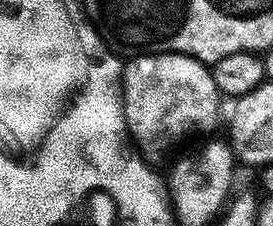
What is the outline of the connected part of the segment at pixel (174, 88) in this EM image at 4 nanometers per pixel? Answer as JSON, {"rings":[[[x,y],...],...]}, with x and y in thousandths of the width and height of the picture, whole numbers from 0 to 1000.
{"rings":[[[502,235],[484,257],[447,323],[451,482],[476,619],[535,690],[590,686],[659,615],[791,553],[817,420],[755,283],[659,235]]]}

